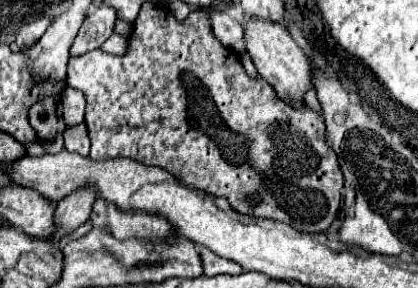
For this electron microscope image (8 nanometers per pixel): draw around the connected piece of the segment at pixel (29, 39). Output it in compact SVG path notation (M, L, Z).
M42 17L42 19L38 19L38 21L30 23L30 25L24 25L24 27L18 31L16 45L18 45L20 49L32 47L32 45L44 35L44 31L48 29L48 25L50 25L50 19L46 19L46 17Z

